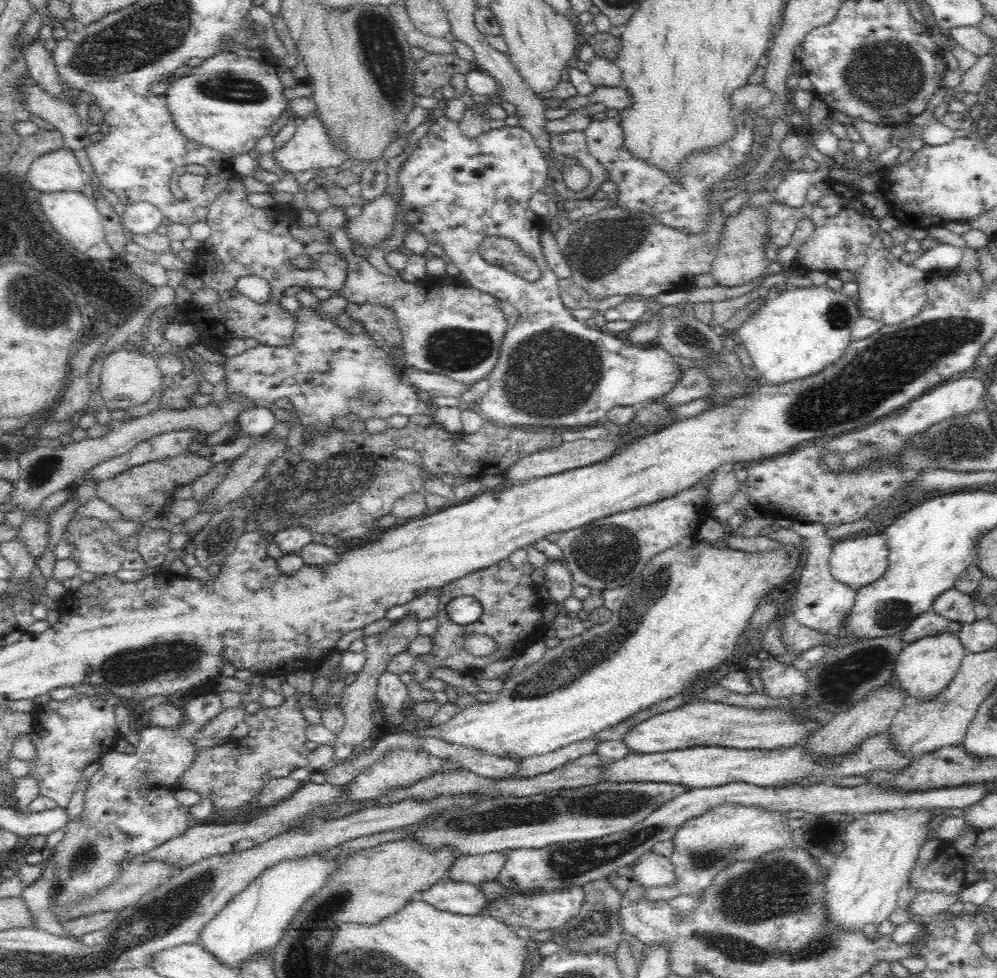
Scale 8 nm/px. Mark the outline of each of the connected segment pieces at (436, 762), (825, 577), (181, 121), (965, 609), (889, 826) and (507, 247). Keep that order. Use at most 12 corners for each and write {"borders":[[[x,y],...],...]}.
{"borders":[[[396,749],[345,784],[344,799],[378,799],[459,766]],[[792,521],[806,542],[796,619],[838,631],[857,591],[838,583],[822,523]],[[206,58],[168,86],[178,130],[226,158],[290,108],[269,62]],[[953,587],[930,608],[948,620],[976,621],[971,595]],[[930,810],[857,814],[823,883],[832,929],[897,907]],[[487,236],[484,260],[526,280],[540,278],[534,259],[511,238]]]}

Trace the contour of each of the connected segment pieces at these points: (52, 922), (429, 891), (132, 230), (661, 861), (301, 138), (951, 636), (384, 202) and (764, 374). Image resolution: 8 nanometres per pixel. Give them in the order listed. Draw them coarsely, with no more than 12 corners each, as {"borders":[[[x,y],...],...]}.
{"borders":[[[45,859],[43,876],[21,897],[32,928],[58,937],[78,939],[51,912],[50,882],[54,863]],[[444,876],[416,896],[454,914],[480,914],[480,887]],[[145,202],[126,205],[121,217],[129,235],[156,231],[164,215]],[[646,851],[633,862],[644,887],[675,885],[669,857]],[[316,115],[272,152],[295,177],[348,161]],[[959,632],[908,643],[894,662],[907,700],[929,701],[968,653]],[[382,192],[347,220],[347,236],[376,247],[392,233],[395,199]],[[826,284],[759,302],[735,337],[782,384],[838,360],[860,318]]]}

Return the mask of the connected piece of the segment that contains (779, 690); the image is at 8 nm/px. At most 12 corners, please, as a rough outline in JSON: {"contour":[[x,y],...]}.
{"contour":[[758,652],[766,695],[807,694],[804,670]]}

